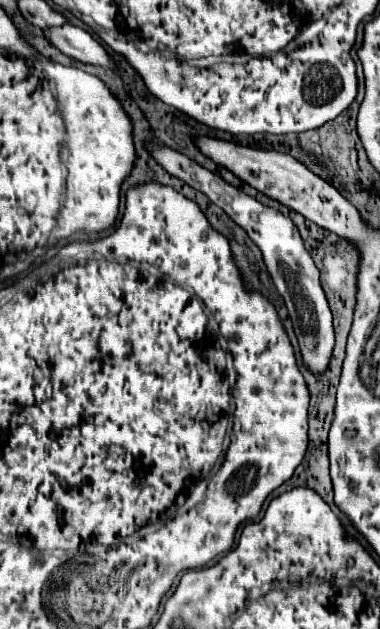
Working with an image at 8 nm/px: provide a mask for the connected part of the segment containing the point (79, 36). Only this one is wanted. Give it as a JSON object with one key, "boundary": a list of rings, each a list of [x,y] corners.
{"boundary":[[[70,23],[60,25],[60,27],[48,27],[48,29],[44,29],[44,37],[56,49],[60,49],[64,55],[68,55],[80,63],[114,67],[106,49],[88,31],[84,31],[80,27],[74,27]]]}

